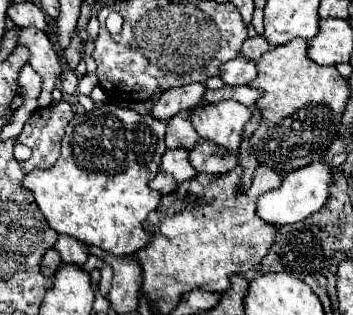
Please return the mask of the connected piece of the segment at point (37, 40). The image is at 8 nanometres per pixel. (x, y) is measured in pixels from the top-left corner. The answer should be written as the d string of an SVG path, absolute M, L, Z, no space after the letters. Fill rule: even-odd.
M21 29L19 41L21 45L27 45L31 49L31 67L43 77L43 91L37 99L39 107L49 107L51 105L51 91L55 89L61 73L63 73L63 61L59 57L59 53L55 51L53 43L49 41L49 37L39 31L39 29Z

